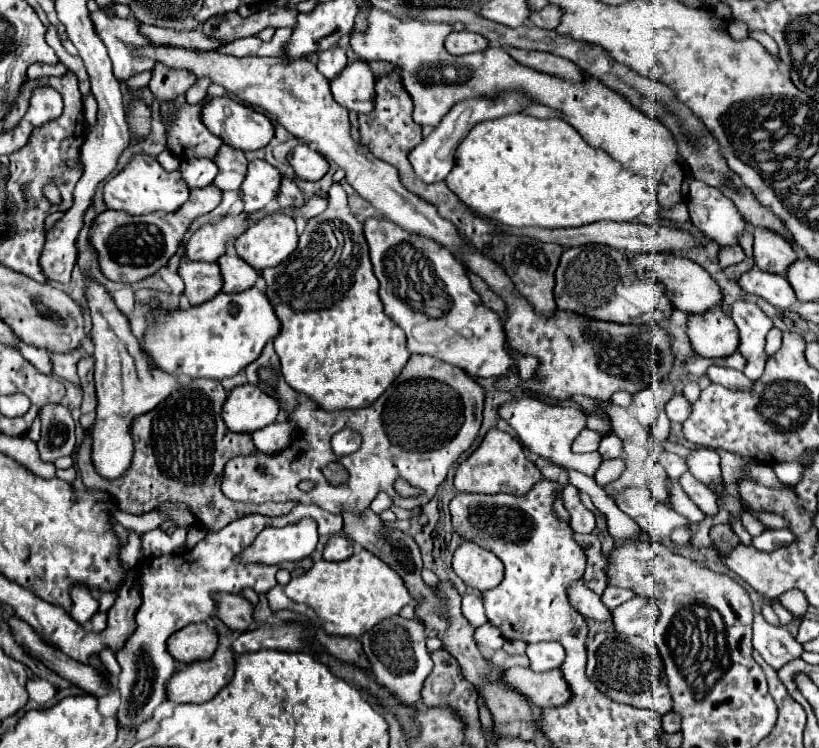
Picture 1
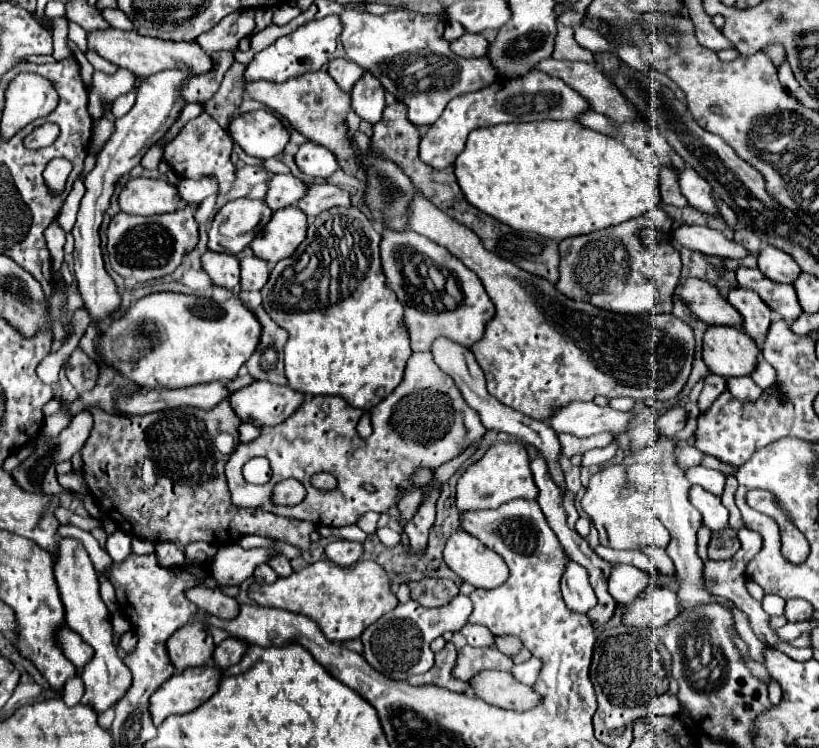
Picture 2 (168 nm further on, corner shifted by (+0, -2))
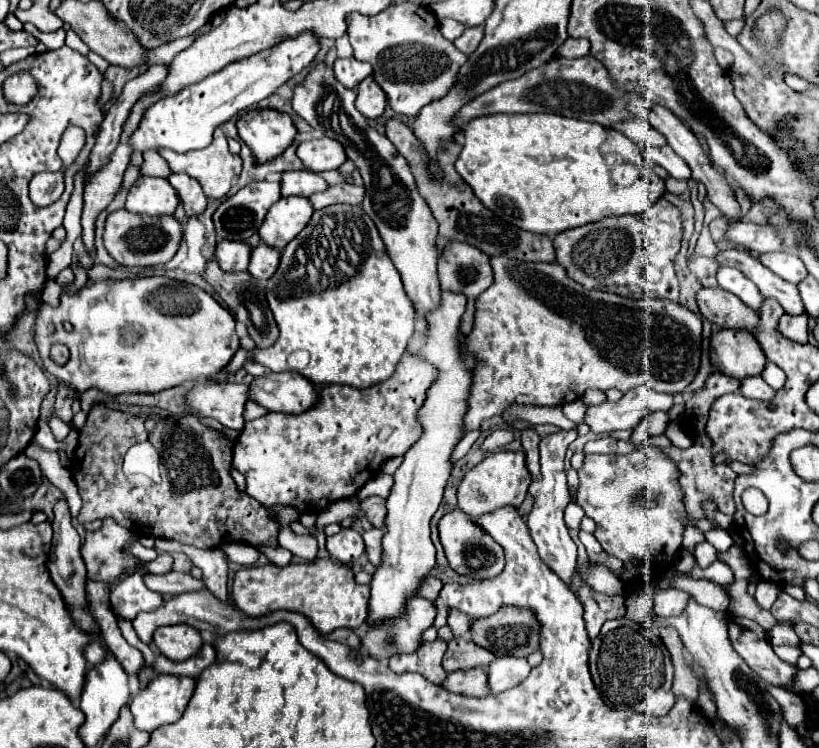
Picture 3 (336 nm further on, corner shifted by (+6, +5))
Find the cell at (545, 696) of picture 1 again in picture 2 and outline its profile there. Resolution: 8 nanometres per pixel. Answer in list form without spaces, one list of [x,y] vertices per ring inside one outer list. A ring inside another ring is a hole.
[[[480,672],[470,680],[470,686],[474,688],[478,698],[498,708],[530,710],[532,706],[536,706],[536,702],[540,702],[536,690],[532,690],[532,686],[524,686],[522,682],[514,682],[510,672]]]

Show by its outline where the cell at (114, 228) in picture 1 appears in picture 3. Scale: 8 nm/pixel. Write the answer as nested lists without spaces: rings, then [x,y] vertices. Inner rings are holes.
[[[120,209],[110,213],[106,219],[104,247],[118,263],[126,267],[154,267],[168,263],[176,255],[180,241],[182,241],[182,225],[170,215],[148,217]]]

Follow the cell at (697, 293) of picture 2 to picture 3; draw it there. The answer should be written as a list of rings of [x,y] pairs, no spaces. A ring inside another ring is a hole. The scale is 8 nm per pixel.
[[[716,289],[698,291],[700,313],[720,329],[754,329],[758,327],[760,313],[746,307],[736,295]]]

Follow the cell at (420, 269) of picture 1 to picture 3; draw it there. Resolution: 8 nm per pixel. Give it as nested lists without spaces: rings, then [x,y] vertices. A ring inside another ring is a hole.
[[[446,243],[446,249],[442,251],[442,257],[438,259],[438,281],[442,289],[448,291],[458,291],[464,293],[468,297],[468,309],[462,317],[462,331],[464,335],[468,335],[468,331],[472,329],[474,323],[474,303],[478,299],[478,295],[490,287],[490,283],[494,281],[494,271],[490,267],[490,257],[484,251],[478,251],[478,247],[468,245],[468,243]]]

